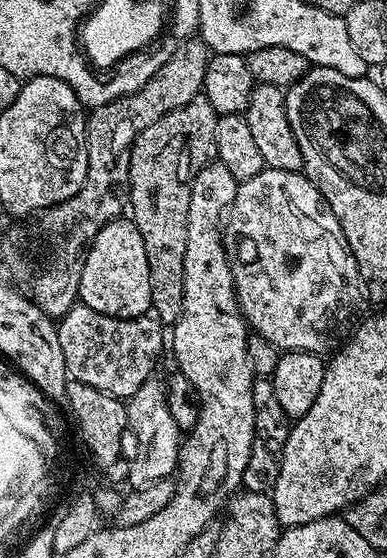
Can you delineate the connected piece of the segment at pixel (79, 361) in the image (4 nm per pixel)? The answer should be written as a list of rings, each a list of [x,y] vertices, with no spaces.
[[[75,304],[57,322],[57,335],[59,336],[59,348],[63,348],[63,360],[65,370],[70,379],[83,384],[91,384],[91,388],[99,388],[105,394],[113,398],[128,400],[146,381],[150,379],[153,365],[161,354],[161,349],[166,349],[167,334],[163,331],[162,323],[153,316],[139,318],[112,318],[106,314],[95,312],[86,306]]]

